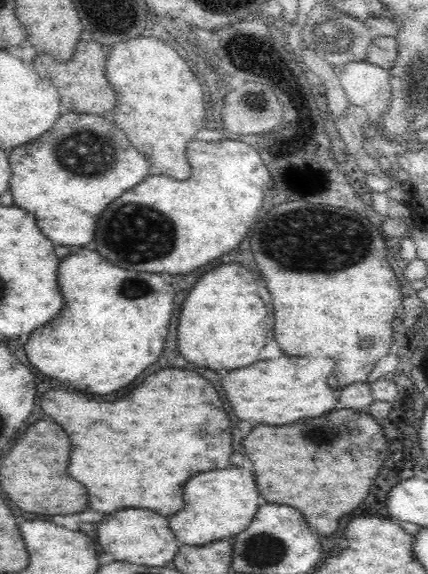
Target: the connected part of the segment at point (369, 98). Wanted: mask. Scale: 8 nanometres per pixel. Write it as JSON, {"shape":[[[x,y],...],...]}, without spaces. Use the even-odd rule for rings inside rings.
{"shape":[[[365,60],[340,65],[336,69],[350,104],[364,110],[368,124],[375,123],[389,110],[391,83],[388,69]]]}

